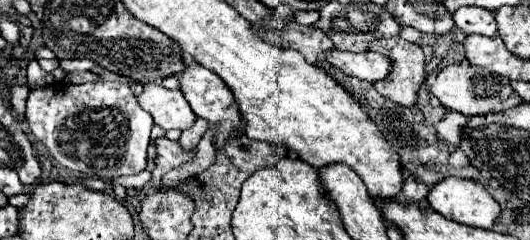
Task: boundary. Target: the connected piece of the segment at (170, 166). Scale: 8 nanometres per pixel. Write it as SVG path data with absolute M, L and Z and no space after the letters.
M165 137L155 141L155 149L157 149L157 167L155 167L153 179L151 179L151 183L155 187L161 187L161 177L165 173L169 173L169 171L181 167L183 163L191 161L193 155L195 155L193 151L191 153L183 153L177 143L173 143L173 141L165 139Z

